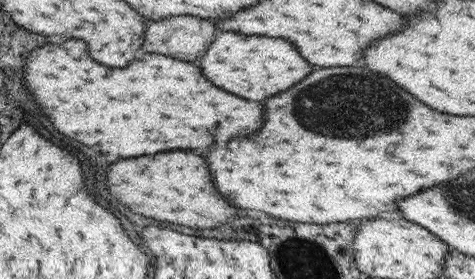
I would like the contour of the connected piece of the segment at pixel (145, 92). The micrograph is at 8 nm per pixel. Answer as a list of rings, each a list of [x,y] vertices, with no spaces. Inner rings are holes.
[[[67,40],[63,44],[47,44],[43,48],[37,48],[29,54],[27,62],[25,62],[25,76],[23,76],[23,84],[25,88],[33,94],[33,98],[37,100],[37,104],[41,106],[41,110],[45,112],[45,116],[51,120],[51,124],[63,134],[63,136],[69,136],[71,140],[77,140],[81,142],[83,146],[89,146],[91,150],[97,150],[97,152],[109,152],[109,162],[117,162],[117,158],[135,158],[135,156],[143,156],[143,154],[155,154],[155,152],[169,152],[169,150],[183,150],[183,148],[199,148],[199,150],[207,150],[211,144],[213,144],[213,134],[203,134],[203,132],[215,132],[219,124],[225,126],[225,172],[247,172],[249,166],[247,166],[247,157],[232,157],[235,152],[231,152],[233,148],[237,148],[240,143],[249,144],[248,134],[255,132],[259,126],[261,126],[261,104],[259,102],[247,102],[243,98],[237,98],[233,94],[227,94],[223,92],[221,88],[217,90],[217,86],[209,84],[209,80],[205,76],[201,76],[201,70],[197,70],[197,66],[193,64],[185,64],[185,62],[179,62],[179,60],[173,60],[173,58],[165,58],[165,56],[157,56],[157,54],[147,54],[143,56],[141,60],[135,60],[131,62],[129,66],[125,68],[109,68],[109,66],[103,66],[103,64],[97,64],[89,58],[89,54],[85,52],[85,44],[79,42],[79,40]],[[175,122],[183,122],[185,126],[185,132],[187,134],[175,134]]]

